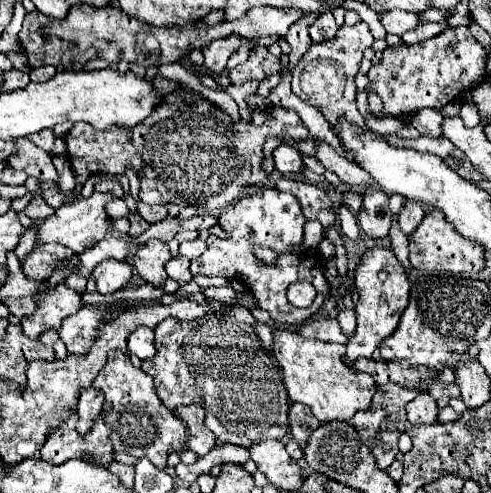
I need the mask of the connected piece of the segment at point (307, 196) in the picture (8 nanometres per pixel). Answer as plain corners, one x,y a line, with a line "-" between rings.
282,179
280,187
288,189
290,193
294,193
300,199
300,207
302,207
306,219
320,221
324,229
328,229
328,227
332,227
336,223
336,213
332,209
332,201
326,195
326,191
320,189
318,185
292,181
292,179

